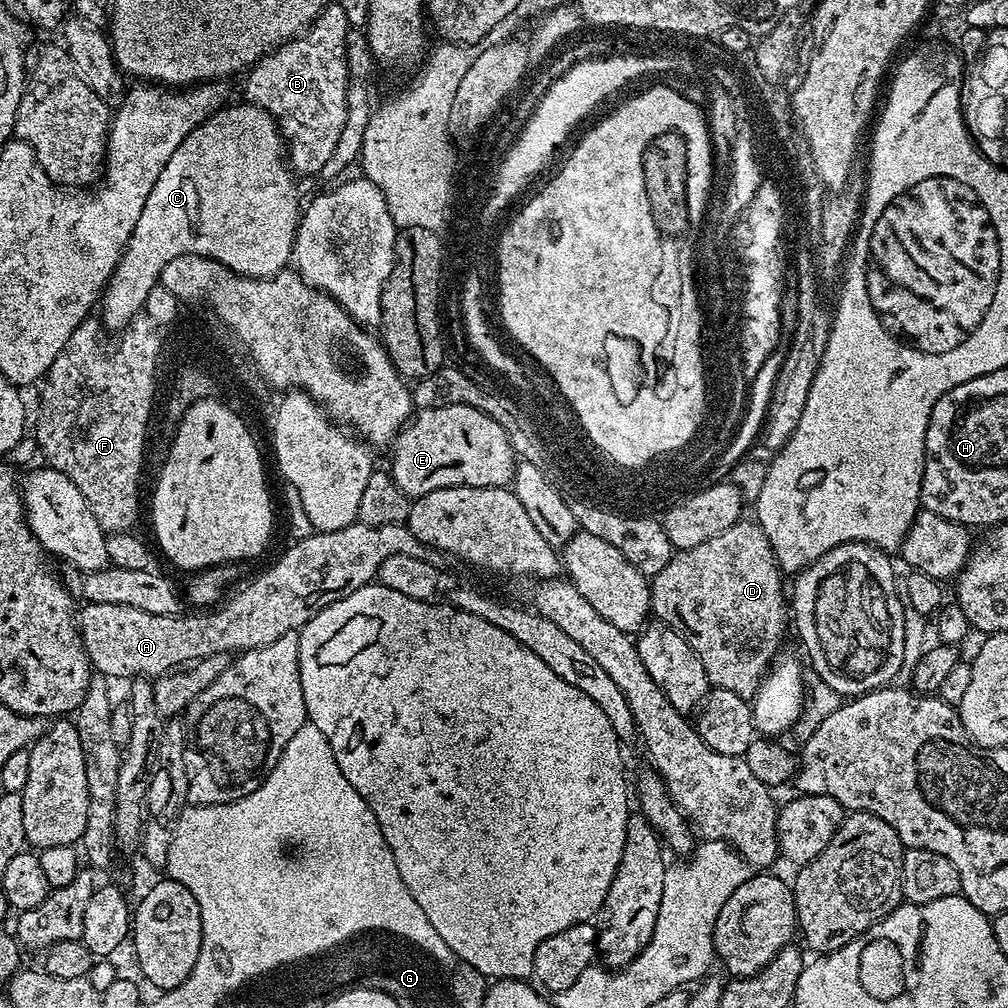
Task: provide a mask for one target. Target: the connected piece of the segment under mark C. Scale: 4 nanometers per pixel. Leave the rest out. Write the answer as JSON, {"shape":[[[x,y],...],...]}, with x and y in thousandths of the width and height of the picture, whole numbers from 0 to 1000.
{"shape":[[[245,101],[237,102],[227,102],[211,113],[203,123],[196,124],[183,138],[181,145],[177,145],[177,149],[173,149],[173,153],[169,153],[169,161],[165,161],[165,165],[161,165],[161,173],[157,173],[157,181],[153,181],[153,188],[149,188],[149,196],[145,196],[145,204],[141,204],[141,213],[137,216],[137,224],[133,224],[133,230],[129,232],[127,242],[124,244],[123,250],[107,278],[107,285],[101,291],[101,306],[103,302],[101,321],[104,326],[122,327],[135,313],[138,313],[145,300],[145,292],[149,292],[149,288],[153,288],[153,284],[159,281],[161,268],[165,268],[165,264],[169,260],[173,260],[173,256],[177,256],[186,250],[201,251],[203,248],[210,248],[206,246],[222,246],[221,262],[230,270],[237,271],[238,274],[252,274],[255,276],[275,274],[276,271],[287,265],[294,245],[294,223],[298,221],[300,213],[300,198],[298,202],[298,194],[294,191],[295,176],[284,158],[284,140],[278,134],[278,125],[274,119],[263,107],[257,107]]]}

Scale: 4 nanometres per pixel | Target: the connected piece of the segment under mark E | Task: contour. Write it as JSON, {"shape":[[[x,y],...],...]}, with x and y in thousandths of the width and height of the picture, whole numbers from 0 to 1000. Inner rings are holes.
{"shape":[[[457,401],[416,406],[393,432],[387,447],[391,478],[406,494],[439,484],[498,484],[507,481],[514,459],[499,423]]]}

